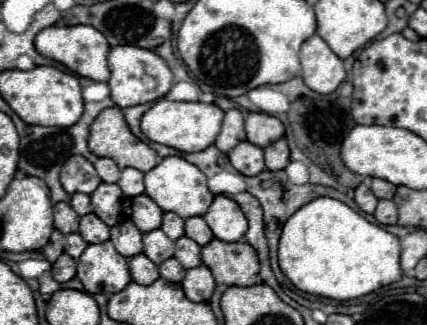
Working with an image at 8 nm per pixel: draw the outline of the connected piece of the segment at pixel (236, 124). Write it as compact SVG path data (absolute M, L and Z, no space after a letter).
M239 109L225 111L221 133L215 141L215 147L223 153L233 149L237 143L245 141L245 127L243 127L243 113Z

